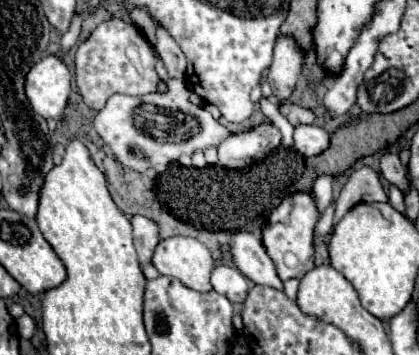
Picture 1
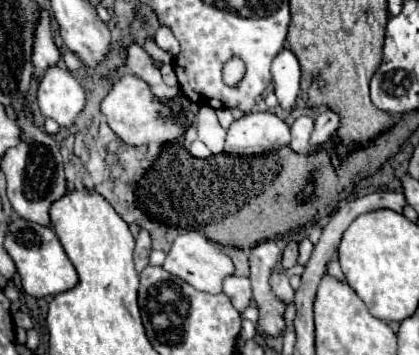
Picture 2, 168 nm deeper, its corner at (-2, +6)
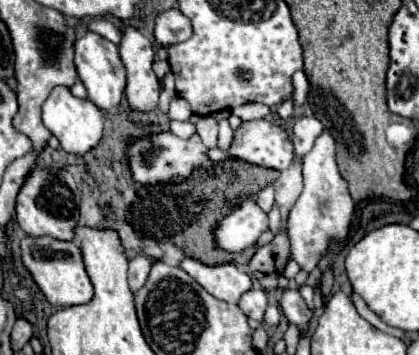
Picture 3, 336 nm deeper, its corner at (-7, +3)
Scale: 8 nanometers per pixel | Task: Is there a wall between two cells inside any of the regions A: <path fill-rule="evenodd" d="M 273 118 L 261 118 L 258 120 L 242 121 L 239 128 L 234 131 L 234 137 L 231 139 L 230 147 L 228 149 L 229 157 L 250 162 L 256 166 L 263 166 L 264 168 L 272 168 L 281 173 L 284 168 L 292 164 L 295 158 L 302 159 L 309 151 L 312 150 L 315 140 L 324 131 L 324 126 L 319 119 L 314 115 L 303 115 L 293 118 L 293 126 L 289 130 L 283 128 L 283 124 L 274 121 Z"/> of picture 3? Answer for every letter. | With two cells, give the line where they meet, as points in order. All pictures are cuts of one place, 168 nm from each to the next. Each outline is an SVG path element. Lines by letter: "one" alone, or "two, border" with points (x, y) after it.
A: two, border (289, 130), (289, 139), (295, 157)

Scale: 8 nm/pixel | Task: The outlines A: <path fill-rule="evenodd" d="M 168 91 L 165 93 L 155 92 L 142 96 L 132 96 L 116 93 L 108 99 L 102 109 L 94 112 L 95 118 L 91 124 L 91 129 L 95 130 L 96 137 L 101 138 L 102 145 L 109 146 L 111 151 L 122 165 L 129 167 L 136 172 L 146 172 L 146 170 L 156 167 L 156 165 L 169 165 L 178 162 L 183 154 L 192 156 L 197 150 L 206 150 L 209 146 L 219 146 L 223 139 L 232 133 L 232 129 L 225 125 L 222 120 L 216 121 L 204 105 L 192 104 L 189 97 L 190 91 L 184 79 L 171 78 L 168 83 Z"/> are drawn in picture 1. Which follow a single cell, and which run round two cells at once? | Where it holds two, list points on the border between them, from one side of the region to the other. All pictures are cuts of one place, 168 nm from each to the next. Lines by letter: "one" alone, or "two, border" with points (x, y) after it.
A: one

